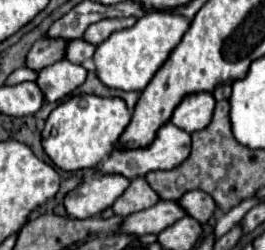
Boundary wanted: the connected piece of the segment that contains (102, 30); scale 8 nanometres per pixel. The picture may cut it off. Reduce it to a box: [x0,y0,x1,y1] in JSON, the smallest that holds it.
[85,16,137,44]

